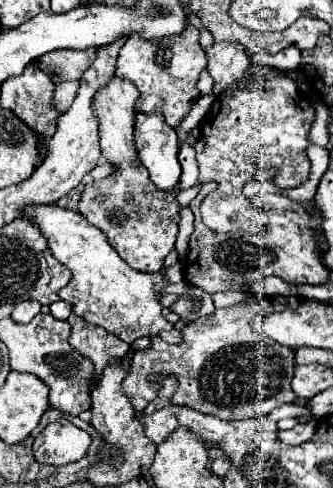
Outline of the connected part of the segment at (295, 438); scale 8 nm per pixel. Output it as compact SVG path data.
M313 420L313 424L297 424L295 428L285 430L285 432L279 430L279 440L285 444L303 444L305 440L313 436L315 426L317 426L317 420Z

